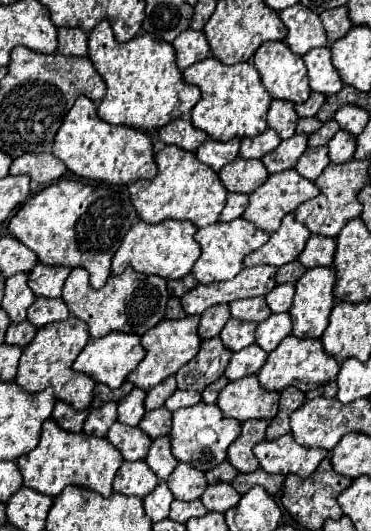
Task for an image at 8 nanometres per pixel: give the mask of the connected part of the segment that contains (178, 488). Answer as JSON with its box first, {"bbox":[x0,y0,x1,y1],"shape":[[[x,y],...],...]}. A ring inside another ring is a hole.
{"bbox":[166,462,208,502],"shape":[[[182,462],[174,468],[174,472],[170,474],[166,482],[174,498],[184,500],[184,502],[198,500],[208,486],[204,472],[198,472],[198,468],[190,468],[190,464],[182,464]]]}

